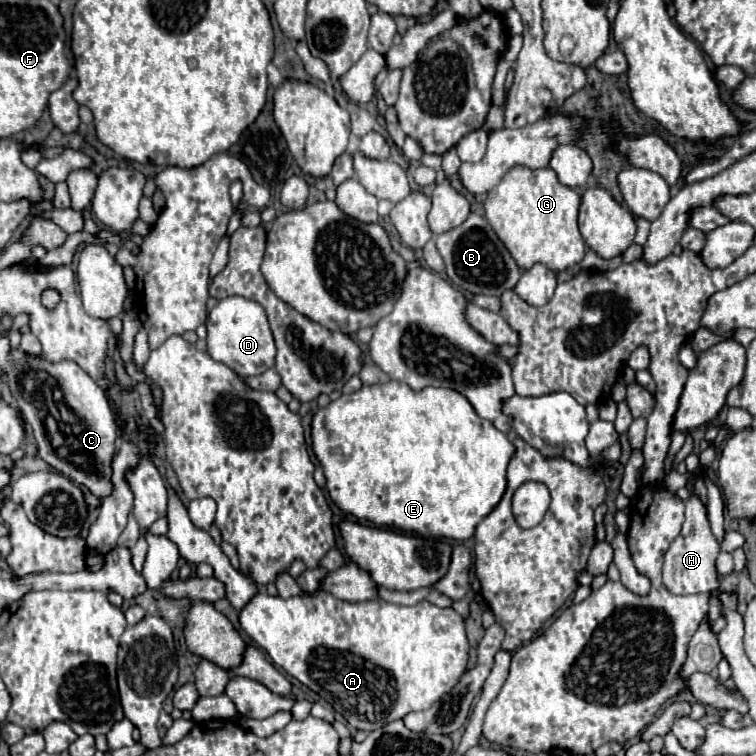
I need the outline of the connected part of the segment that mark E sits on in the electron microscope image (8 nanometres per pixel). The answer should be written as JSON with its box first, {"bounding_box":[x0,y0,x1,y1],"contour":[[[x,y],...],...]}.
{"bounding_box":[312,380,514,540],"contour":[[[390,380],[386,384],[374,384],[374,386],[362,386],[358,392],[350,396],[340,396],[338,400],[330,402],[326,408],[320,408],[312,416],[312,450],[324,470],[326,476],[326,488],[332,498],[332,502],[346,514],[356,516],[358,520],[368,520],[376,526],[388,526],[392,530],[402,532],[414,532],[420,536],[434,536],[434,538],[452,538],[452,540],[468,540],[476,524],[492,512],[492,508],[500,502],[504,490],[506,490],[506,464],[510,462],[514,454],[514,444],[494,428],[488,420],[482,420],[472,404],[458,392],[450,388],[424,388],[424,390],[412,390],[408,384]]]}

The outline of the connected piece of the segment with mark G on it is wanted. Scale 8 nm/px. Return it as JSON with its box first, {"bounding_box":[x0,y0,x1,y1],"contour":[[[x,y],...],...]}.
{"bounding_box":[484,166,586,272],"contour":[[[514,166],[510,172],[504,174],[504,178],[486,194],[484,210],[490,226],[502,240],[502,244],[508,248],[508,252],[514,256],[520,270],[528,270],[534,264],[546,264],[552,272],[562,272],[578,262],[582,262],[586,246],[578,230],[578,208],[580,208],[580,196],[576,190],[564,186],[558,182],[556,172],[552,168],[540,168],[530,170],[524,166]]]}

